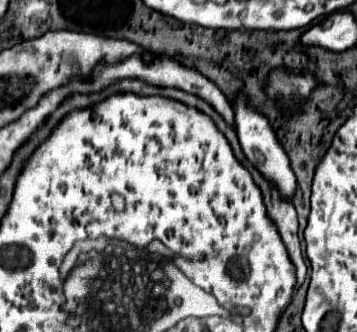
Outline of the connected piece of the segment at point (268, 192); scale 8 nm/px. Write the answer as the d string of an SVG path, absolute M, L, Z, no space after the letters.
M232 140L228 142L234 150L234 156L238 158L238 162L242 166L246 166L254 178L254 182L258 184L260 192L262 192L262 198L264 198L264 204L266 204L266 212L268 212L268 218L276 224L278 228L278 234L288 250L288 256L296 268L296 288L300 288L300 284L304 282L306 278L306 264L304 264L304 258L302 258L302 250L300 250L300 240L298 240L298 220L296 220L296 210L292 206L292 202L282 202L280 200L280 194L272 188L272 184L268 184L268 180L260 178L260 172L256 172L256 168L252 168L252 164L244 158L242 154L242 148L238 144L238 140Z

